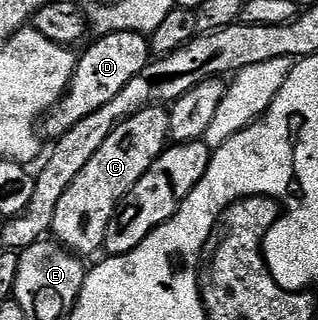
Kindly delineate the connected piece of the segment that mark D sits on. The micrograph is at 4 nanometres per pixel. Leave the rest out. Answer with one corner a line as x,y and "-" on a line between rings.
114,31
110,35
95,38
95,43
78,55
78,64
72,69
74,80
66,83
66,91
58,99
57,105
51,111
47,111
41,120
40,127
45,138
57,141
72,125
84,121
88,113
96,113
108,101
112,101
140,73
146,68
146,64
152,58
150,40
141,31

